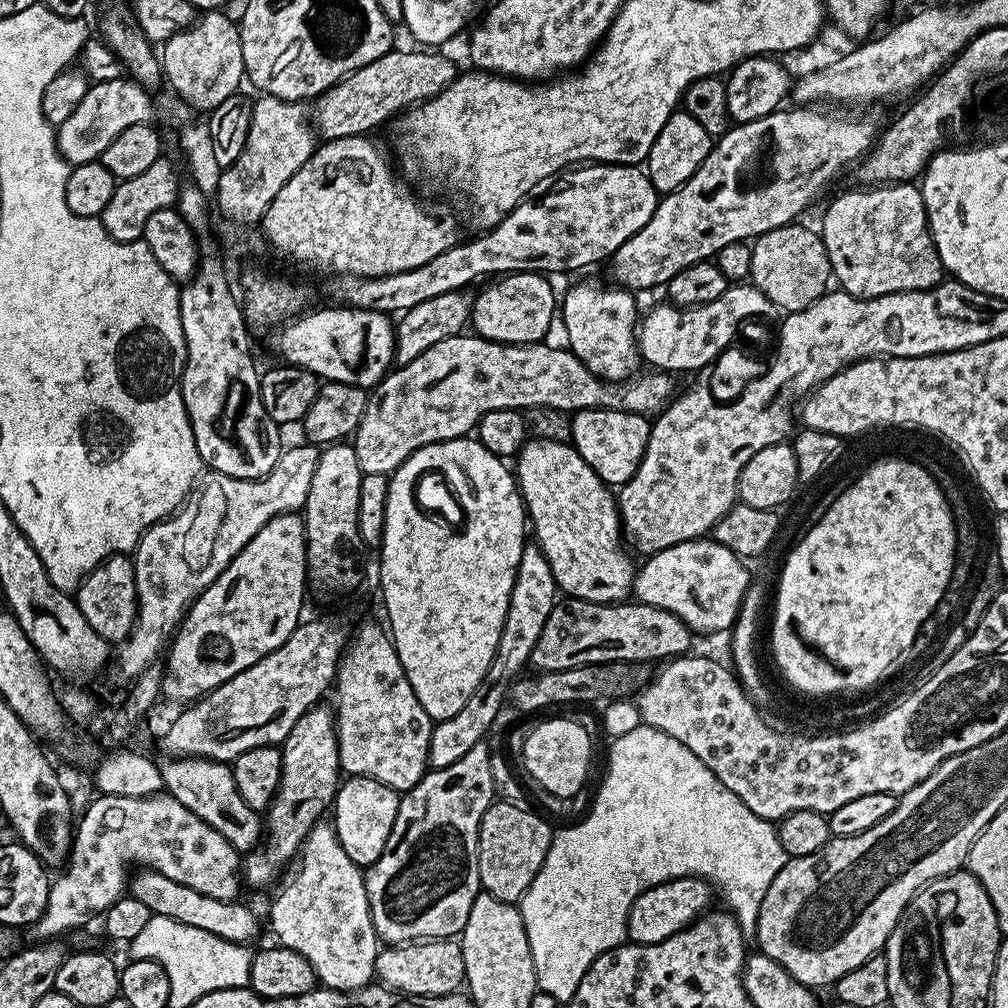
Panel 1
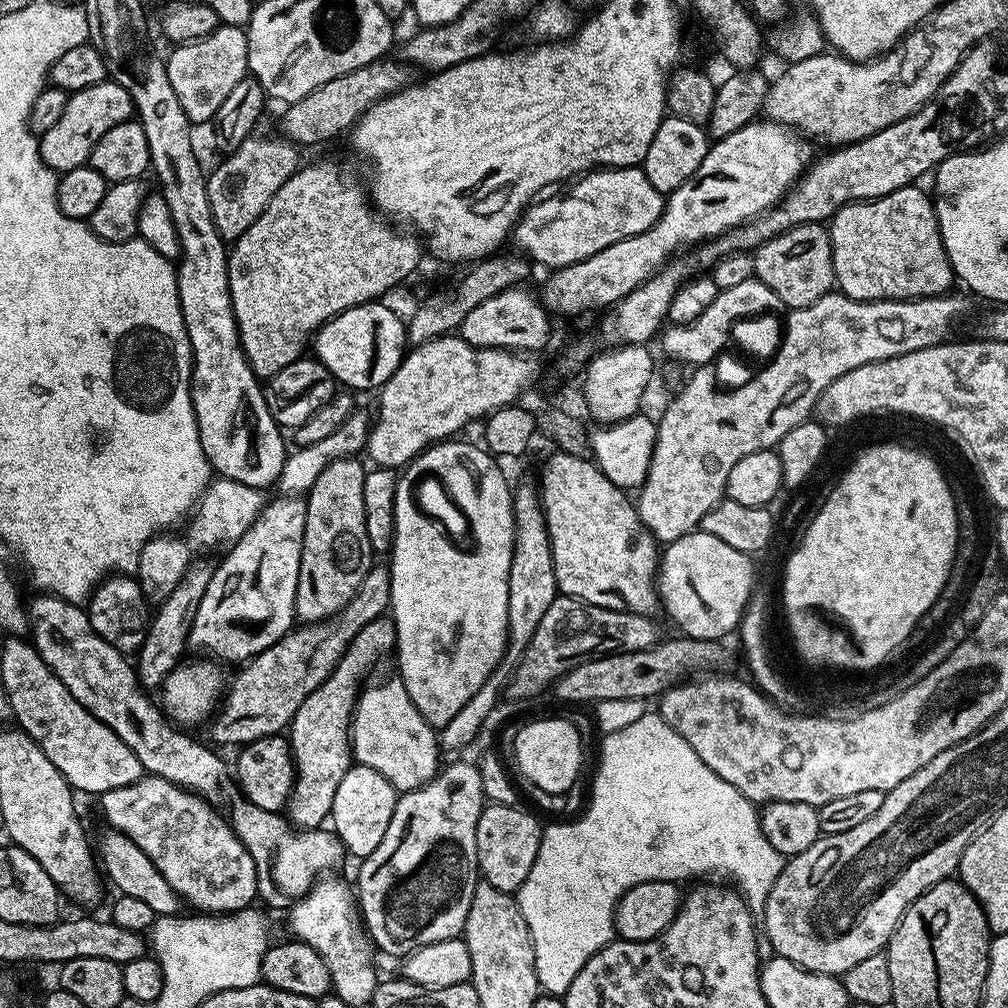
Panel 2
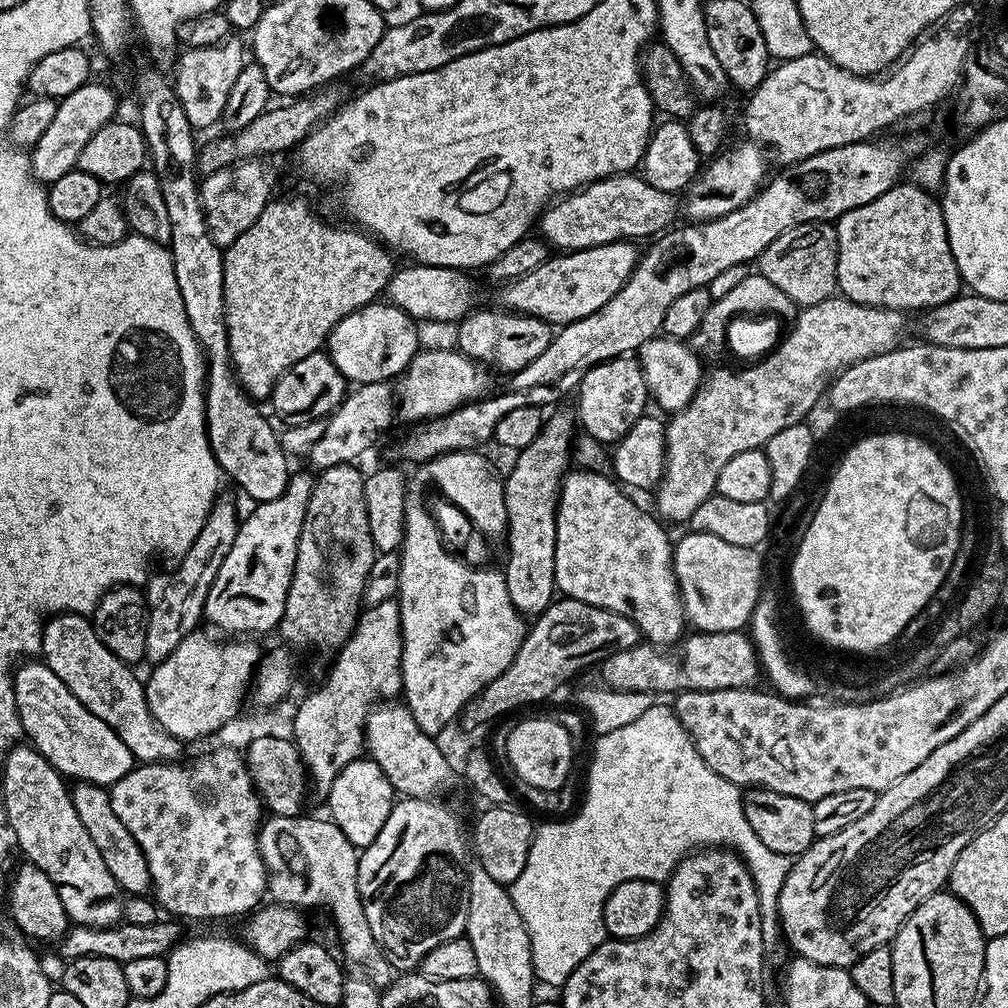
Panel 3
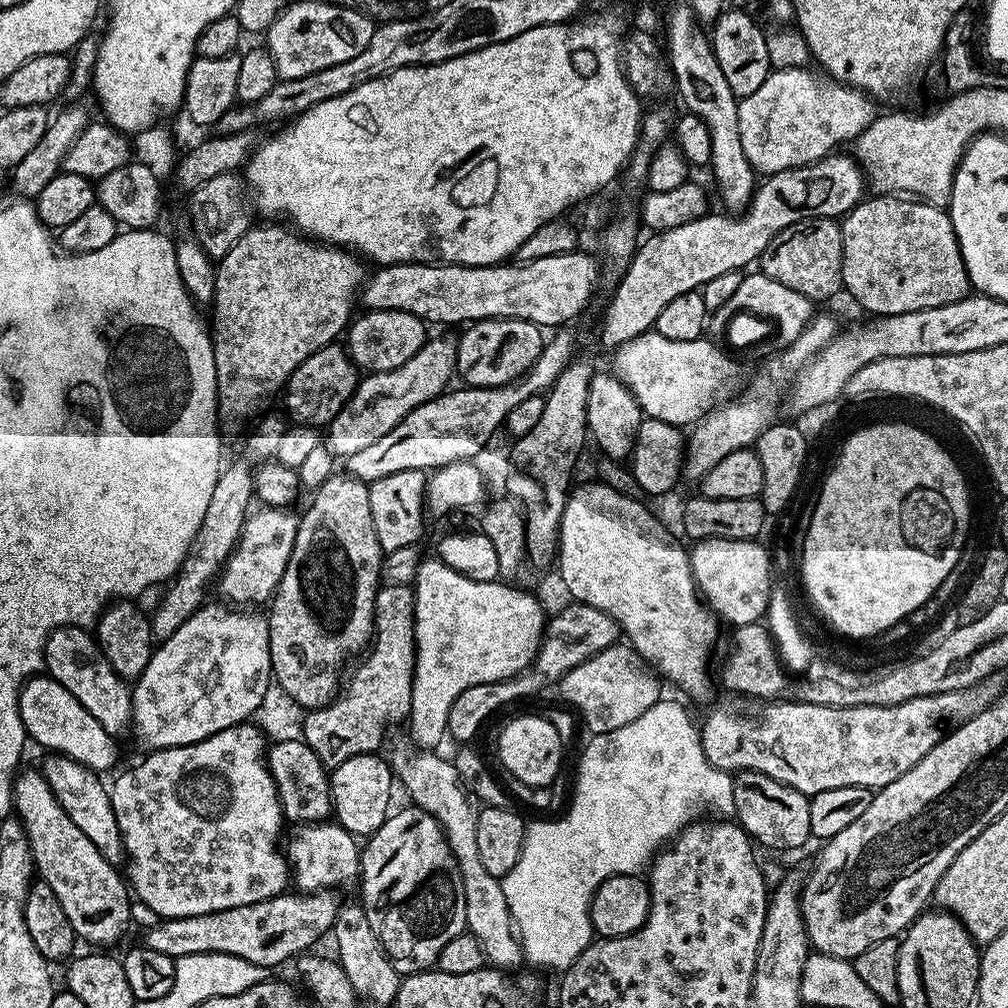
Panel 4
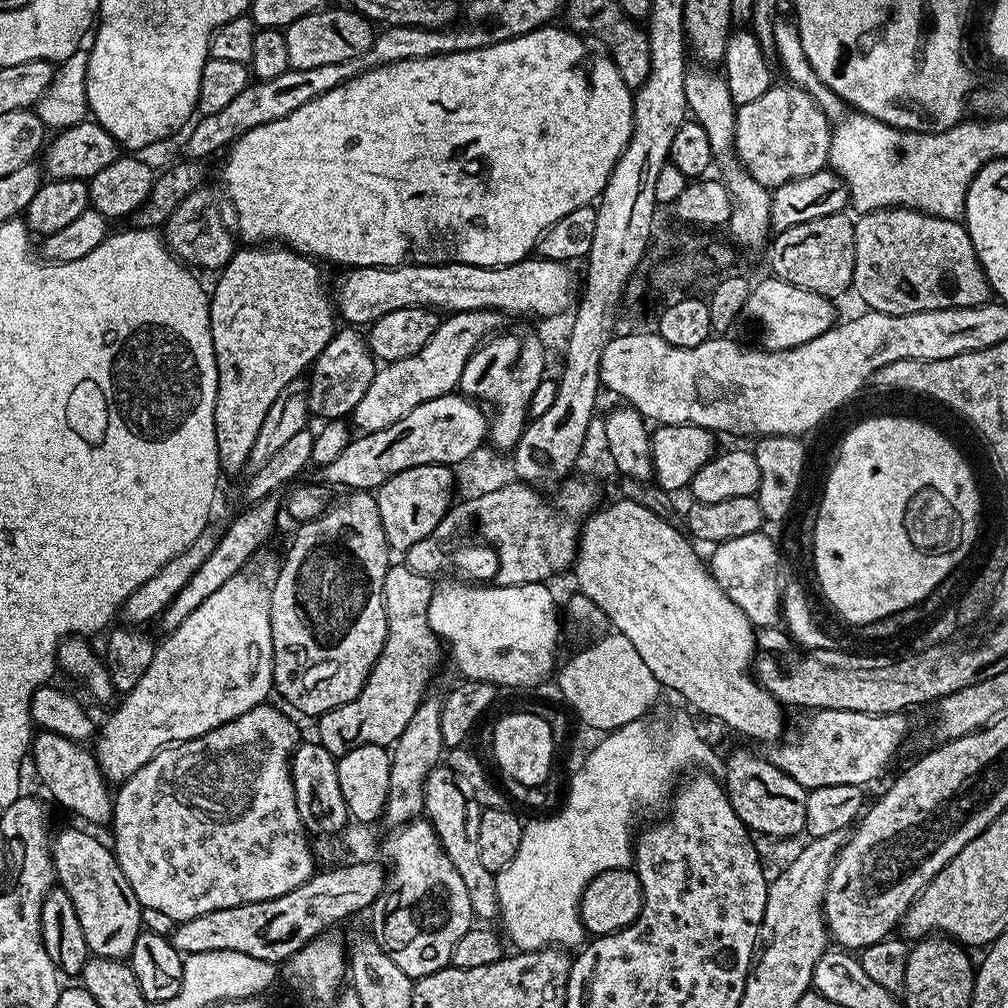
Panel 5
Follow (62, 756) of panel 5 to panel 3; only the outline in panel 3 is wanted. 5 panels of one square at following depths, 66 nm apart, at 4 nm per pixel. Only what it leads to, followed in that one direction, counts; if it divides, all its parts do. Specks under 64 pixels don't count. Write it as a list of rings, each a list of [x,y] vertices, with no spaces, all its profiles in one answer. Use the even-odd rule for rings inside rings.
[[[76,782],[70,788],[74,810],[78,810],[78,818],[82,826],[86,826],[86,832],[98,848],[98,854],[102,857],[110,874],[118,882],[121,891],[129,895],[147,895],[151,889],[152,879],[149,876],[149,867],[146,865],[145,855],[141,847],[137,845],[134,836],[122,826],[122,818],[114,814],[112,798],[107,787],[99,784],[86,784]]]

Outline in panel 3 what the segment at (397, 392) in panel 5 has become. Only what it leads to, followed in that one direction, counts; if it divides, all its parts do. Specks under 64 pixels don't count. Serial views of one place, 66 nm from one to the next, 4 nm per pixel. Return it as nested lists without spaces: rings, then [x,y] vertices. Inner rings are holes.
[[[374,382],[373,384],[361,384],[353,387],[351,391],[345,395],[344,400],[336,407],[335,412],[327,417],[328,425],[326,426],[326,434],[322,434],[314,450],[310,453],[310,461],[316,467],[316,470],[323,470],[330,466],[338,466],[339,464],[351,464],[359,461],[359,456],[364,456],[376,444],[376,439],[387,430],[392,424],[392,416],[397,415],[398,400],[394,395],[394,388],[388,382]]]

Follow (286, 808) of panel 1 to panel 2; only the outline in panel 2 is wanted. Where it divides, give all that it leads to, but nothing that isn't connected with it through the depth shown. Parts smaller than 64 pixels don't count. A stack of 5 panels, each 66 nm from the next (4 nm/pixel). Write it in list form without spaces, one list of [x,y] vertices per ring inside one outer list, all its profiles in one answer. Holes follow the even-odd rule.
[[[385,614],[366,622],[354,642],[342,654],[334,670],[298,706],[290,725],[290,743],[292,745],[292,763],[296,766],[296,781],[292,784],[292,793],[288,799],[286,816],[297,829],[320,828],[331,817],[334,806],[334,794],[342,774],[352,767],[352,711],[356,709],[356,697],[365,683],[364,675],[396,646],[396,624],[391,615]]]

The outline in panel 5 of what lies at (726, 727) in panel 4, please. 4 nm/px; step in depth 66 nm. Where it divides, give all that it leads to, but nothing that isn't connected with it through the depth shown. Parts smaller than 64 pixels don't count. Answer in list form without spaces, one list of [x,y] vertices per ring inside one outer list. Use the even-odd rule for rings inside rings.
[[[816,710],[797,736],[781,739],[766,752],[766,758],[782,770],[798,786],[809,790],[822,786],[868,786],[892,764],[896,751],[908,736],[908,716],[894,714],[862,714],[854,710]]]

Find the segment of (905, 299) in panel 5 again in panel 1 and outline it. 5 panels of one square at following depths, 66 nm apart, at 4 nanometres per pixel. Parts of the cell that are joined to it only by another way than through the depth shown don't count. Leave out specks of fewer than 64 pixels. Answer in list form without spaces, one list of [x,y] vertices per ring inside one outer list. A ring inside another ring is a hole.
[[[901,182],[898,184],[881,184],[879,186],[856,186],[853,192],[844,192],[841,196],[834,197],[829,202],[828,209],[824,212],[822,235],[824,237],[824,245],[826,246],[826,254],[830,258],[830,266],[832,267],[835,283],[840,283],[837,285],[843,291],[850,293],[851,296],[857,296],[863,300],[873,300],[879,296],[894,294],[895,292],[924,292],[927,288],[932,288],[935,284],[945,279],[944,264],[938,258],[938,250],[934,246],[934,238],[928,229],[928,215],[926,214],[924,199],[919,187],[915,183]]]

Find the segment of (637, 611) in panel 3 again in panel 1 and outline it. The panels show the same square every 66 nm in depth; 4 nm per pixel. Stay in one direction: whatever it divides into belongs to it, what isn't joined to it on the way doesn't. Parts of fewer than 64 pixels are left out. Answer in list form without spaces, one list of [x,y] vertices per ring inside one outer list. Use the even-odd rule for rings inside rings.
[[[529,439],[514,460],[514,475],[524,497],[524,507],[530,528],[536,531],[535,543],[540,545],[550,562],[557,589],[565,597],[589,600],[599,604],[614,604],[629,599],[636,568],[632,560],[620,549],[622,525],[620,509],[613,489],[578,454],[571,443]]]

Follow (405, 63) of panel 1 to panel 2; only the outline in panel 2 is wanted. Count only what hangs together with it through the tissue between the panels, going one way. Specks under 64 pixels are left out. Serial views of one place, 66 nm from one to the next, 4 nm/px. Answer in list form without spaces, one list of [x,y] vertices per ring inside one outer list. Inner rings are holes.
[[[382,58],[366,67],[340,75],[323,83],[317,90],[311,91],[306,98],[298,99],[289,105],[280,122],[279,131],[292,143],[316,144],[328,140],[340,132],[349,131],[365,110],[384,96],[399,92],[411,83],[411,69],[403,61],[394,58]]]

